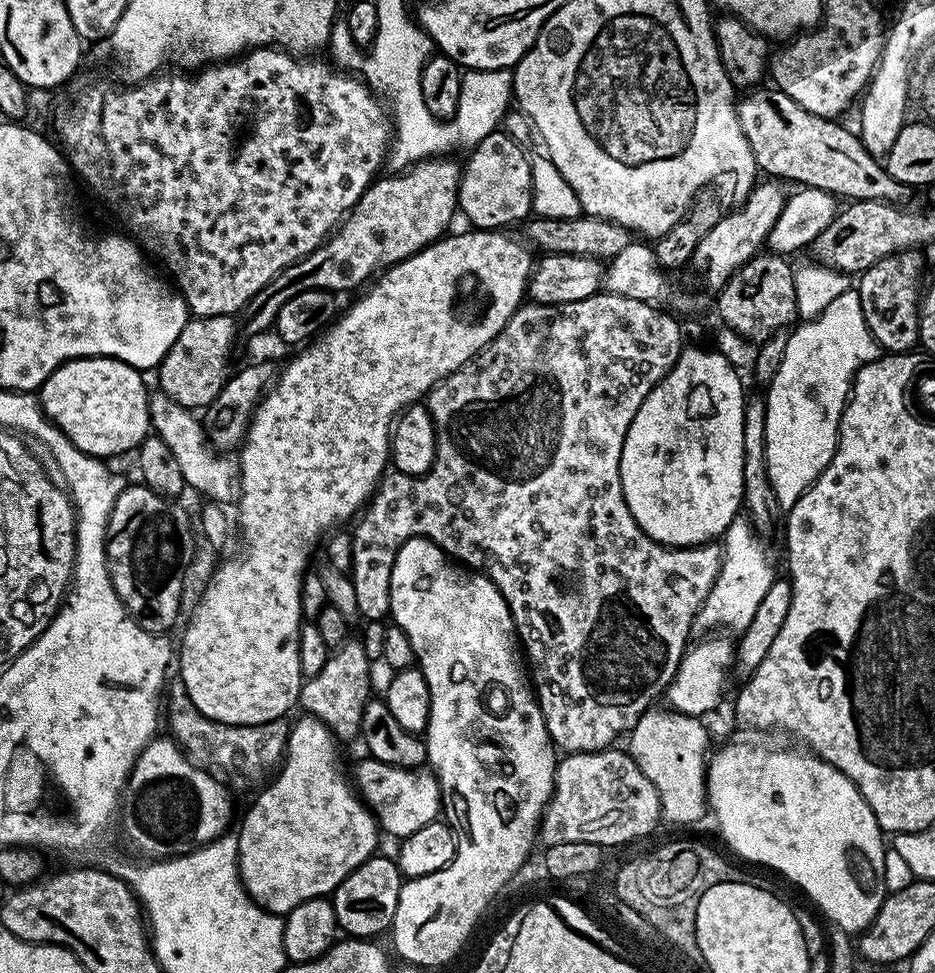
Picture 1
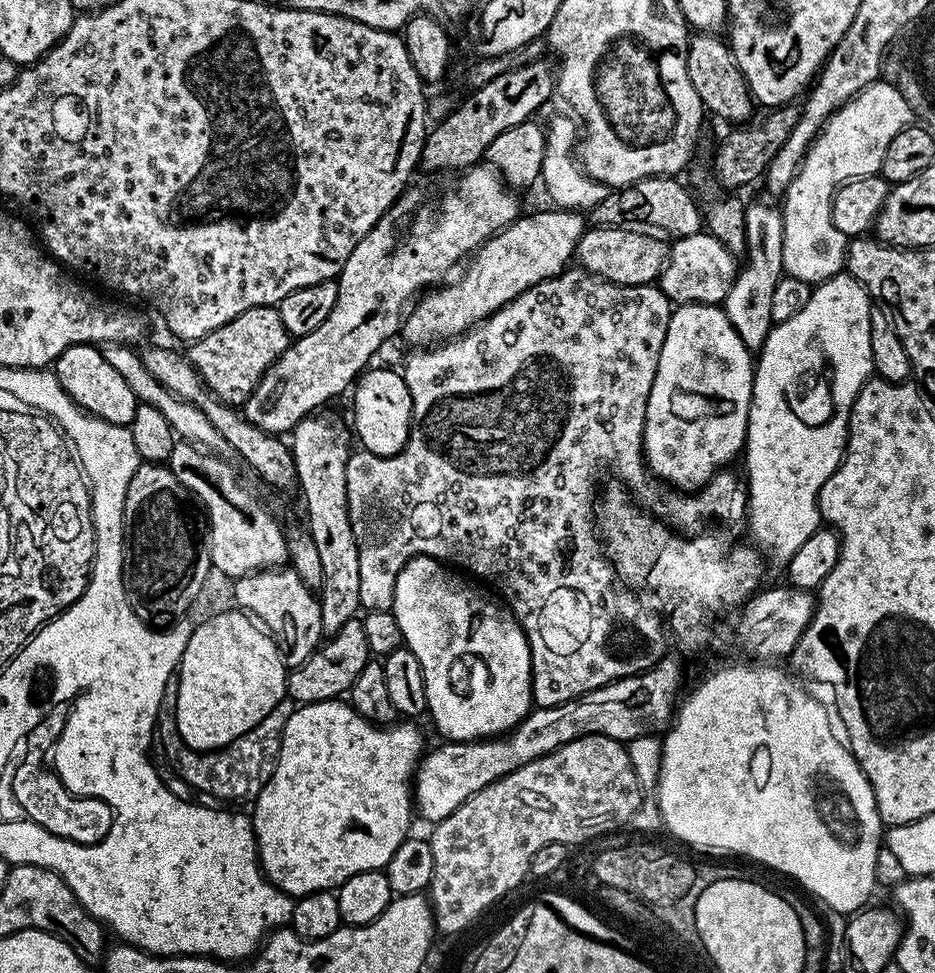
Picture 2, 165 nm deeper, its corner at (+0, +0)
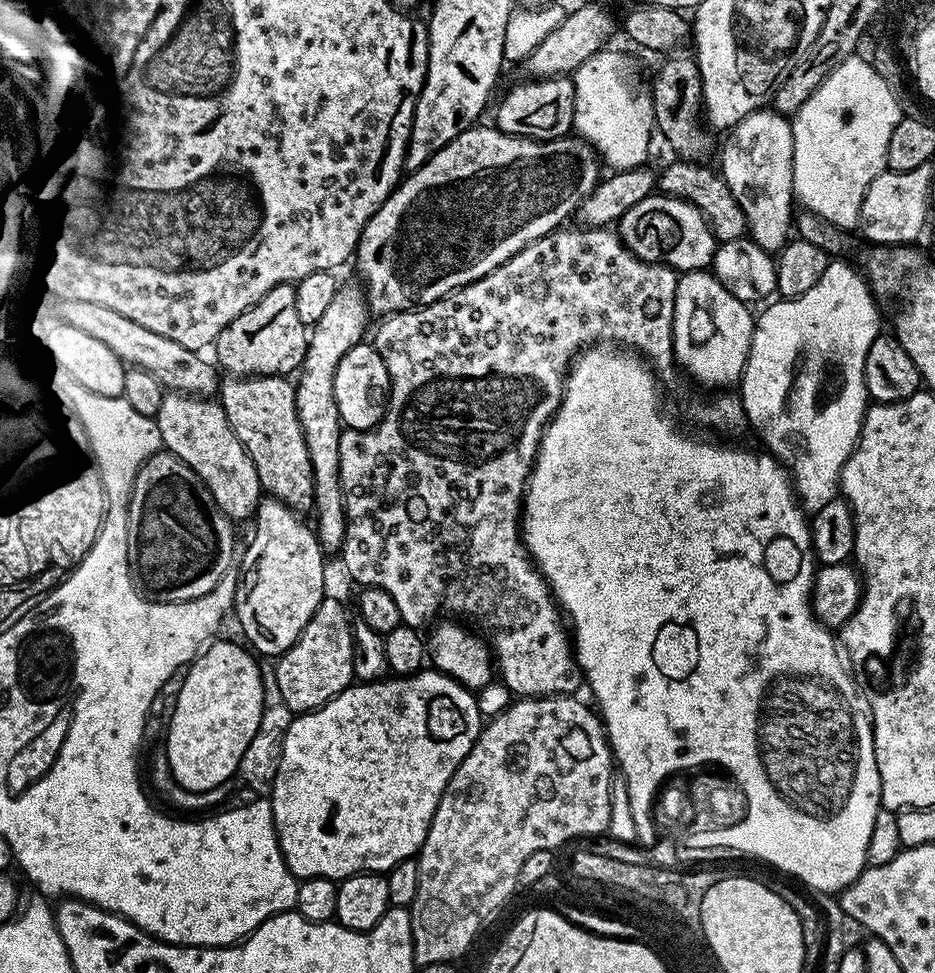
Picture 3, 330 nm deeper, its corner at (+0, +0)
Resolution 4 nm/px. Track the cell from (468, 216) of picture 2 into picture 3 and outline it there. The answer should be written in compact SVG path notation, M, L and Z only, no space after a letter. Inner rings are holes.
M495 126L480 127L467 128L462 134L458 134L458 138L454 138L449 144L442 146L442 150L435 152L421 168L415 169L411 173L412 177L409 175L407 178L401 179L386 203L368 221L354 253L354 264L360 267L360 272L364 275L363 283L366 285L368 307L373 313L393 314L395 312L410 312L414 308L425 308L427 304L438 302L443 296L448 296L451 292L456 292L460 288L474 283L478 278L490 274L498 266L502 266L510 258L514 258L514 254L518 254L526 246L557 231L567 221L564 219L571 212L573 215L579 209L580 205L584 203L584 199L595 190L602 179L601 157L596 149L579 135L569 134L557 140L531 140L521 136L511 136Z

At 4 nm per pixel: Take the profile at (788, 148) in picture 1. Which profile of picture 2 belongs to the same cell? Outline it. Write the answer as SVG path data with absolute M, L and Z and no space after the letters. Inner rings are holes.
M696 34L688 42L688 77L690 82L694 82L694 90L698 90L698 98L704 103L705 109L712 112L720 120L729 120L729 125L740 126L751 121L754 101L752 92L748 89L746 78L734 58L731 47L721 37L716 34Z

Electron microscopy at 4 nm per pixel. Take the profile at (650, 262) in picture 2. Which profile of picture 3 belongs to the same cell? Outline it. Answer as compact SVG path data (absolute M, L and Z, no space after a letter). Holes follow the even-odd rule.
M663 194L647 196L642 198L642 202L638 202L638 206L630 206L630 210L626 210L626 214L618 222L618 235L639 260L645 260L647 264L666 264L677 274L711 269L718 247L716 235L708 225L708 219L694 205L678 199L677 196Z

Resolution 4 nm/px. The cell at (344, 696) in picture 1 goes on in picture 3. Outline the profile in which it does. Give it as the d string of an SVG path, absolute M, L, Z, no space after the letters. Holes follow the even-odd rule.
M341 283L337 287L334 302L330 302L326 314L322 314L320 321L311 329L308 353L299 369L300 380L298 379L296 384L300 421L314 470L314 494L316 495L314 531L320 547L329 553L339 553L343 549L344 535L348 529L348 513L344 510L344 487L340 484L342 425L336 401L336 369L340 367L344 355L365 339L364 331L368 328L368 316L370 317L368 298L365 289L359 283L357 284Z

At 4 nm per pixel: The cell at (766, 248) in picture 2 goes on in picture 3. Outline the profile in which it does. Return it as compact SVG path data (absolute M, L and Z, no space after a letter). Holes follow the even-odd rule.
M775 110L752 112L742 118L742 122L738 122L727 136L718 171L746 214L747 235L762 250L779 253L788 243L794 228L792 125L789 117Z

